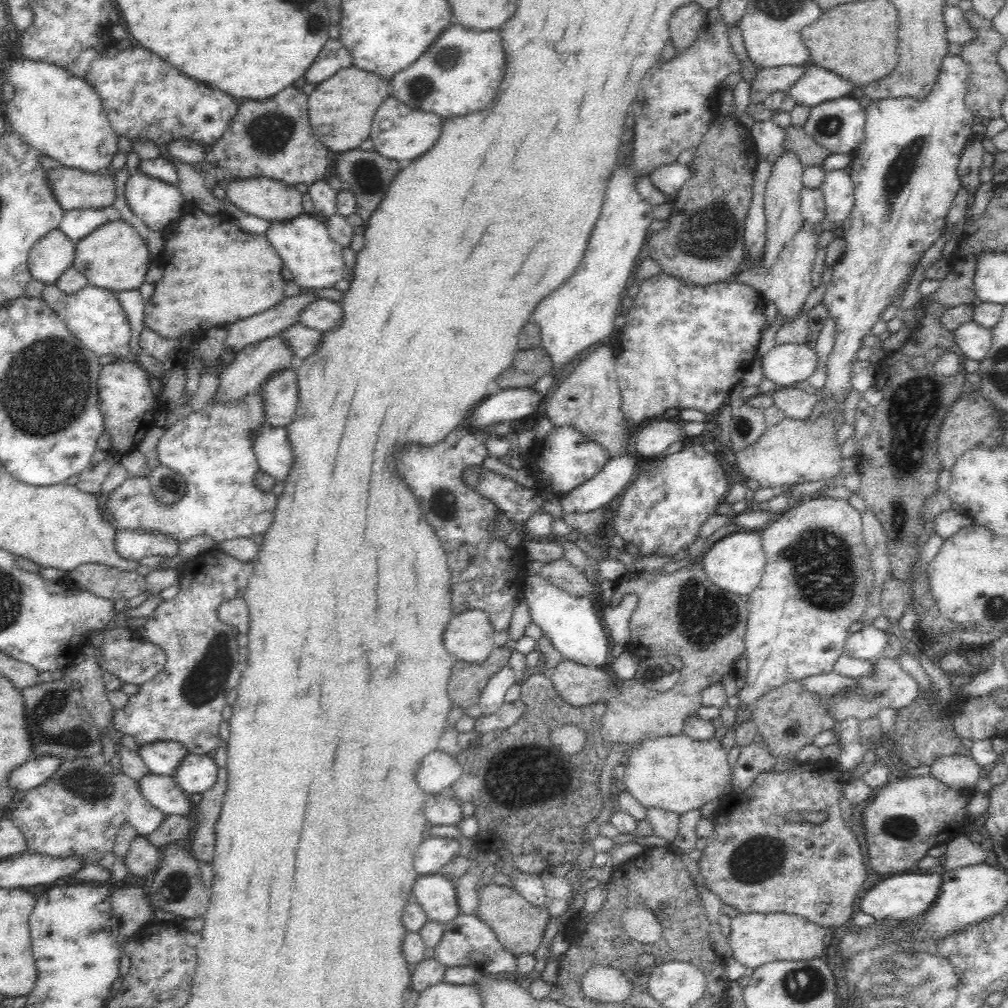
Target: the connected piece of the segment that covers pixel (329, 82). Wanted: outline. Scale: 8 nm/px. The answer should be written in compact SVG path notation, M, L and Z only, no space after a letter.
M354 65L341 68L330 78L318 83L309 94L307 107L314 139L336 152L356 149L370 136L374 115L390 94L389 81L385 78Z

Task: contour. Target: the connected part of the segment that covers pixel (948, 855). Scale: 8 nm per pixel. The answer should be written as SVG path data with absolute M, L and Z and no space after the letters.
M960 833L948 841L946 846L944 862L940 862L943 872L984 862L986 850L980 843L974 843Z

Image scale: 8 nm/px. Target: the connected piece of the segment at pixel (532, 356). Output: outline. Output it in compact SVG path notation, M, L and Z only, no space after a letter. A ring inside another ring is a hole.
M539 346L518 349L512 364L496 377L500 389L531 387L536 381L550 372L550 356Z

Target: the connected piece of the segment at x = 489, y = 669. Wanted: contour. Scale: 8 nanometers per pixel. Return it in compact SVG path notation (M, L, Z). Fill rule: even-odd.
M495 647L484 662L457 662L451 670L449 680L449 700L453 707L466 710L474 704L479 704L480 696L490 678L508 665L510 655L508 648Z

